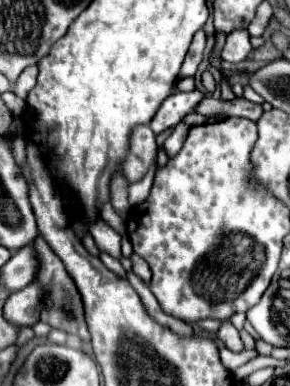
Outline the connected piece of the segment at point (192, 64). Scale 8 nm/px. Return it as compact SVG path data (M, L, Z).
M200 29L200 31L194 35L194 41L192 41L192 45L190 45L190 49L188 49L188 55L186 55L184 63L182 63L182 69L180 69L180 73L178 73L176 83L178 83L180 79L184 79L184 77L194 77L194 73L196 73L200 61L202 61L204 45L206 45L206 35L204 35L204 31Z

